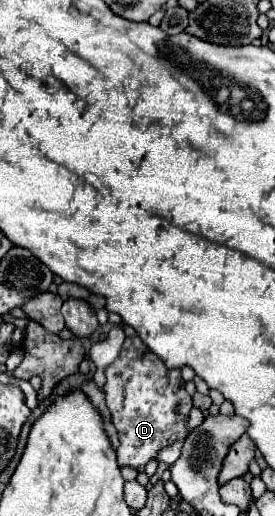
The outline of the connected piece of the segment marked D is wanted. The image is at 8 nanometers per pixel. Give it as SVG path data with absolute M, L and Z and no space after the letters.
M127 337L123 343L123 349L119 357L105 369L105 399L107 407L111 411L111 423L117 429L119 435L119 447L117 447L117 461L119 465L129 467L145 467L151 459L157 457L157 453L171 445L177 439L185 439L185 423L189 417L189 411L193 407L191 397L185 391L185 381L181 379L179 369L167 369L163 361L147 349L147 345L139 337Z

